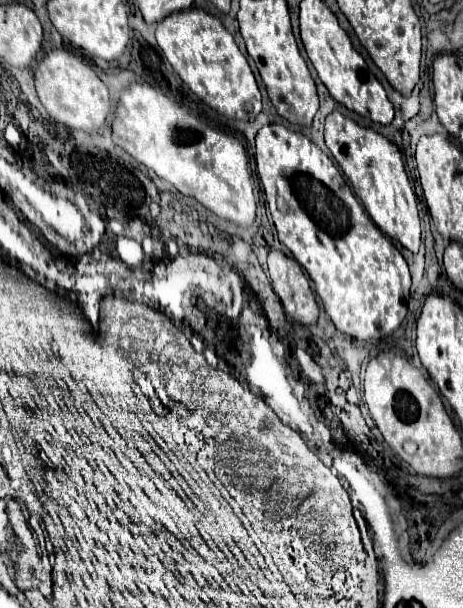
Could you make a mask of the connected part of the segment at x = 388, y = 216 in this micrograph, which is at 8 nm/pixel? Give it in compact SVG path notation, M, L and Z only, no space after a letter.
M331 112L325 120L325 144L343 174L349 178L355 196L363 202L373 224L391 240L417 254L421 244L421 224L415 194L411 190L401 152L385 136L359 126L341 112Z

